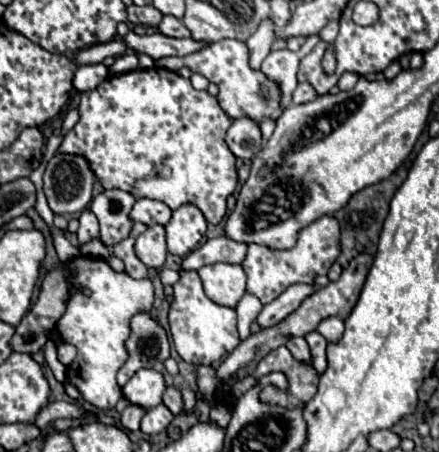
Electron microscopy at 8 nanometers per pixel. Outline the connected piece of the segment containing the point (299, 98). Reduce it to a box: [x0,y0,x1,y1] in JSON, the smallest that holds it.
[292,83,316,105]

